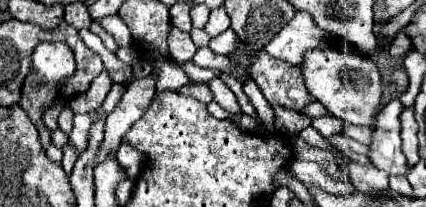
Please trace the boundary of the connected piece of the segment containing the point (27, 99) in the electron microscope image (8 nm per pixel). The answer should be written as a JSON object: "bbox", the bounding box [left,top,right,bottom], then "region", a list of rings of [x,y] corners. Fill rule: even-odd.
{"bbox":[18,43,76,149],"region":[[[40,43],[34,49],[32,71],[28,73],[28,77],[24,81],[24,89],[22,89],[22,97],[20,97],[18,105],[26,111],[30,121],[36,125],[36,129],[40,133],[40,143],[44,149],[48,149],[48,145],[50,145],[50,133],[46,133],[46,129],[44,129],[42,111],[44,111],[44,107],[50,105],[50,101],[64,87],[64,81],[74,77],[74,73],[76,73],[76,59],[74,59],[74,53],[70,51],[70,47],[66,47],[66,43]],[[34,81],[36,81],[36,93],[34,93]]]}

